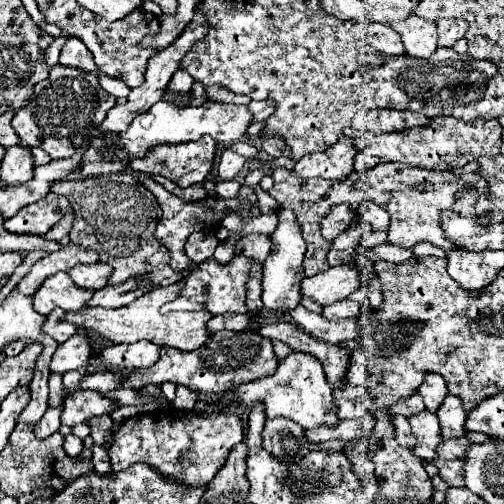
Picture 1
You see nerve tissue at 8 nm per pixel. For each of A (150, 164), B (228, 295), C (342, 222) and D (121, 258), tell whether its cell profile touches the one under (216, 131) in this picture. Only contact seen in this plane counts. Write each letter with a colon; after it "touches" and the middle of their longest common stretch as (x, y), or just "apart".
A: touches (171, 144)
B: apart
C: apart
D: touches (102, 174)

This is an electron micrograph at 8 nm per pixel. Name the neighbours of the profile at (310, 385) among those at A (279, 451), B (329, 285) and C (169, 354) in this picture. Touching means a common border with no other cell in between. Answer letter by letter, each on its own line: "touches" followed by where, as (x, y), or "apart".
A: touches (288, 419)
B: apart
C: touches (257, 379)

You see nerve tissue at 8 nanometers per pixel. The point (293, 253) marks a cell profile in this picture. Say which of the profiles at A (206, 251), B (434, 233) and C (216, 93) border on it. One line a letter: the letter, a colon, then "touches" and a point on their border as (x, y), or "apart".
A: apart
B: touches (292, 210)
C: apart

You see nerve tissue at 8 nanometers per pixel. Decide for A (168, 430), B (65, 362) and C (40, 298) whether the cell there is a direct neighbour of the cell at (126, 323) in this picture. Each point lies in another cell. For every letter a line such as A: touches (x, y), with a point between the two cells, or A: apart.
A: apart
B: touches (83, 329)
C: touches (77, 310)

